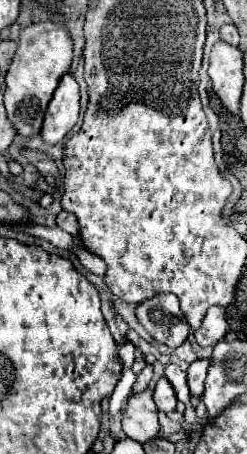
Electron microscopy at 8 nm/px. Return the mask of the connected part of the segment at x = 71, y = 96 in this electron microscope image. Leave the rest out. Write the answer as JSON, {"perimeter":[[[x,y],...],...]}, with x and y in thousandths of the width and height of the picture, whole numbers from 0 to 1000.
{"perimeter":[[[263,163],[190,233],[166,308],[190,317],[231,317],[320,264],[320,189],[287,163]]]}

